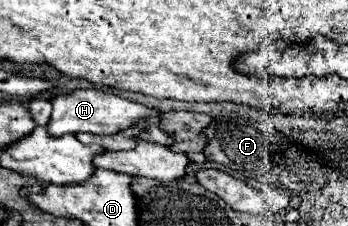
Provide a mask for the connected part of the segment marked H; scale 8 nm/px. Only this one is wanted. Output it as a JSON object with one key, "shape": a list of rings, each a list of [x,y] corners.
{"shape":[[[97,88],[87,90],[73,90],[69,94],[57,94],[53,102],[51,120],[47,124],[47,132],[51,136],[63,136],[73,132],[91,132],[91,134],[115,134],[119,130],[129,128],[129,124],[137,124],[137,120],[145,116],[159,116],[161,110],[147,108],[133,100],[115,96],[111,92],[103,92]]]}

